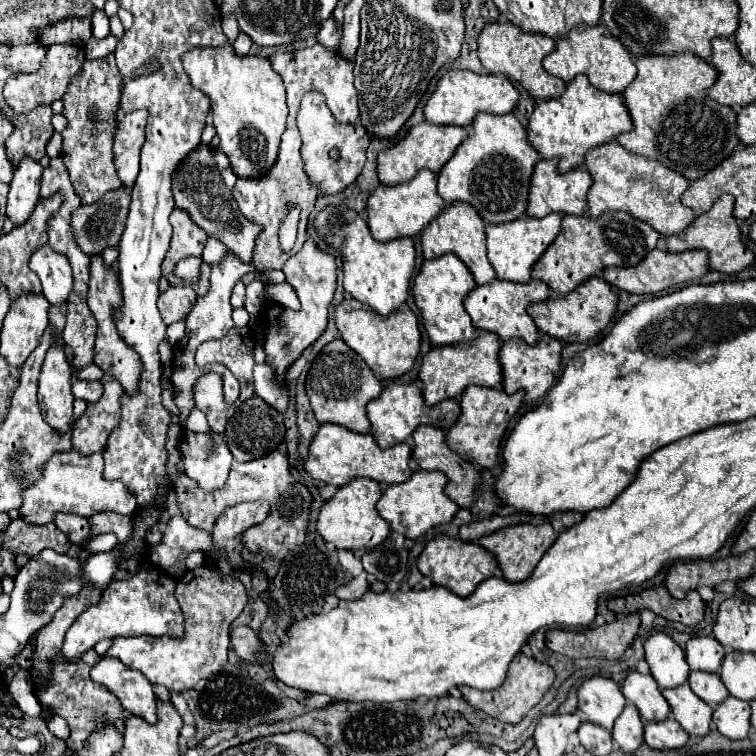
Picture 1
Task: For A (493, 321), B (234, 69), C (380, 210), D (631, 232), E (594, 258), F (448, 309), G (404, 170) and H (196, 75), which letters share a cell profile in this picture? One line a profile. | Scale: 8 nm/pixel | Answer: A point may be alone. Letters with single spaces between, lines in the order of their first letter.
A
B H
C
D E
F
G

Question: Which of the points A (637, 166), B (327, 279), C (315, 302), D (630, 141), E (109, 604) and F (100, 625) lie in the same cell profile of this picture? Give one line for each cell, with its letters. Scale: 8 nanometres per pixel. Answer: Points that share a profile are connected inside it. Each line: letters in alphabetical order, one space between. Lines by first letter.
A
B C
D
E F

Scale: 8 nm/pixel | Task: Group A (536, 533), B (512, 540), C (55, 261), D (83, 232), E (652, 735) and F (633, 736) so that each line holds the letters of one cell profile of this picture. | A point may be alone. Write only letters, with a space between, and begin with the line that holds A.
A B
C
D
E
F

